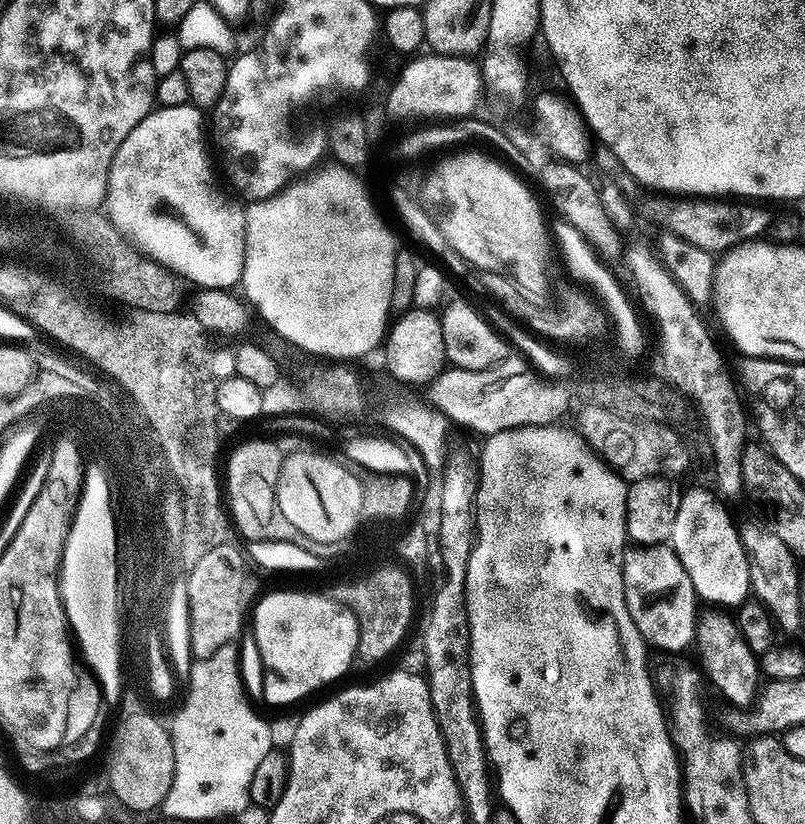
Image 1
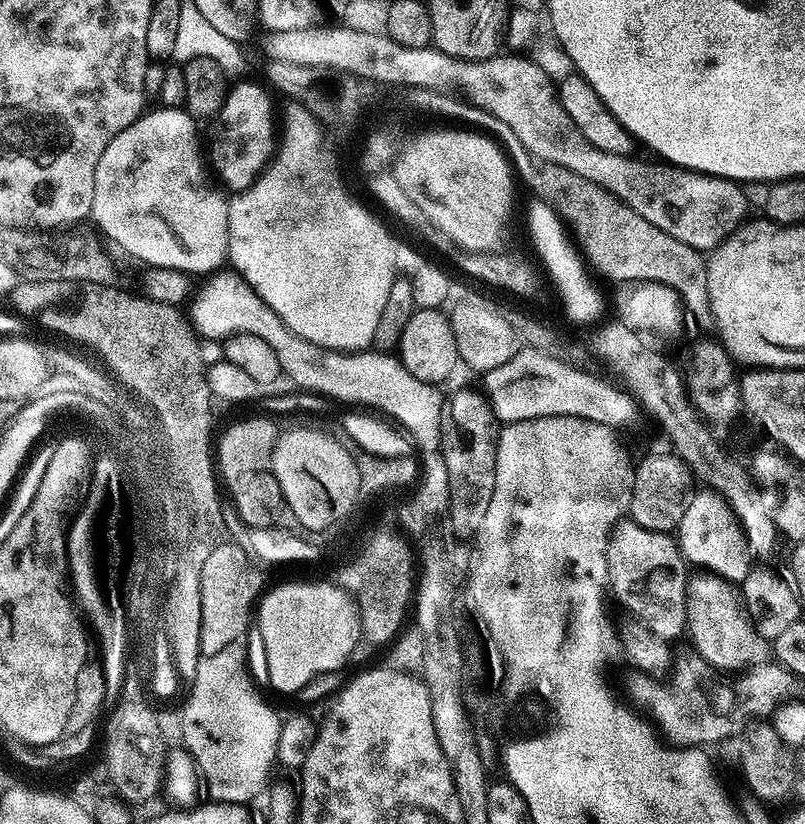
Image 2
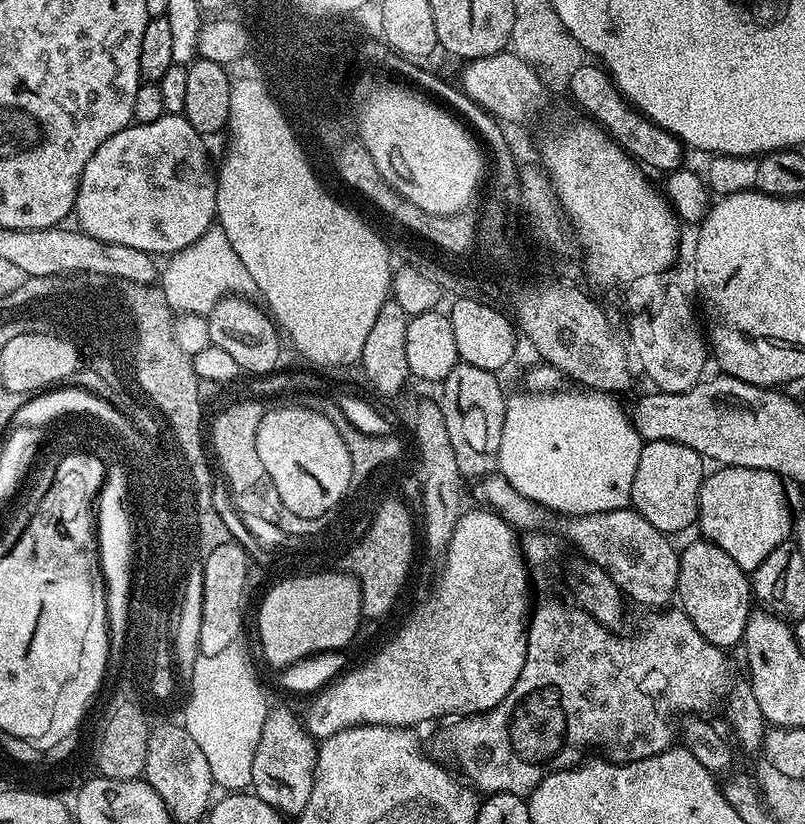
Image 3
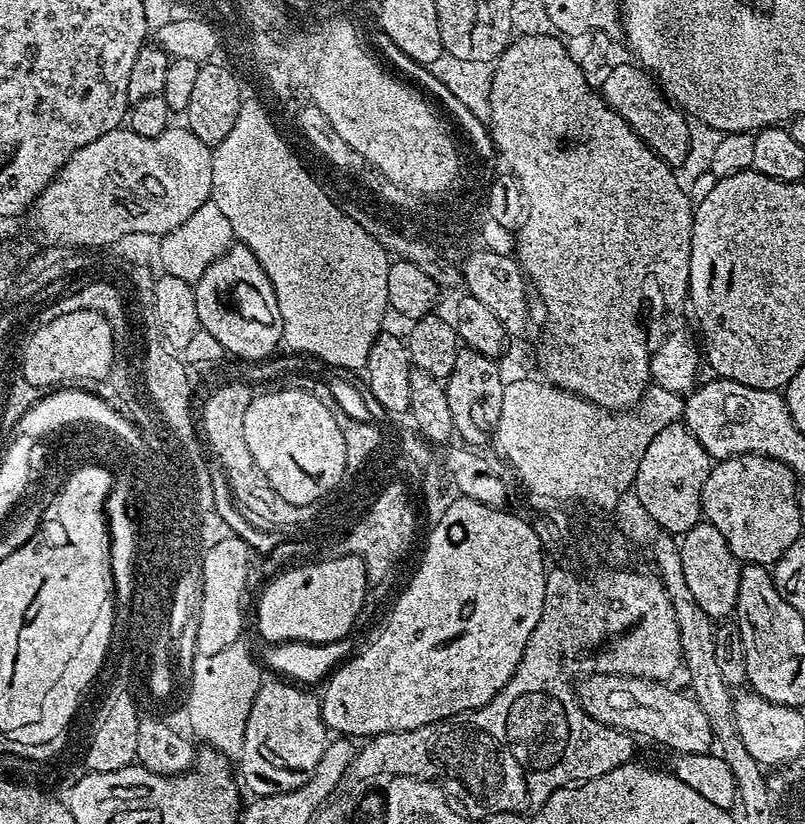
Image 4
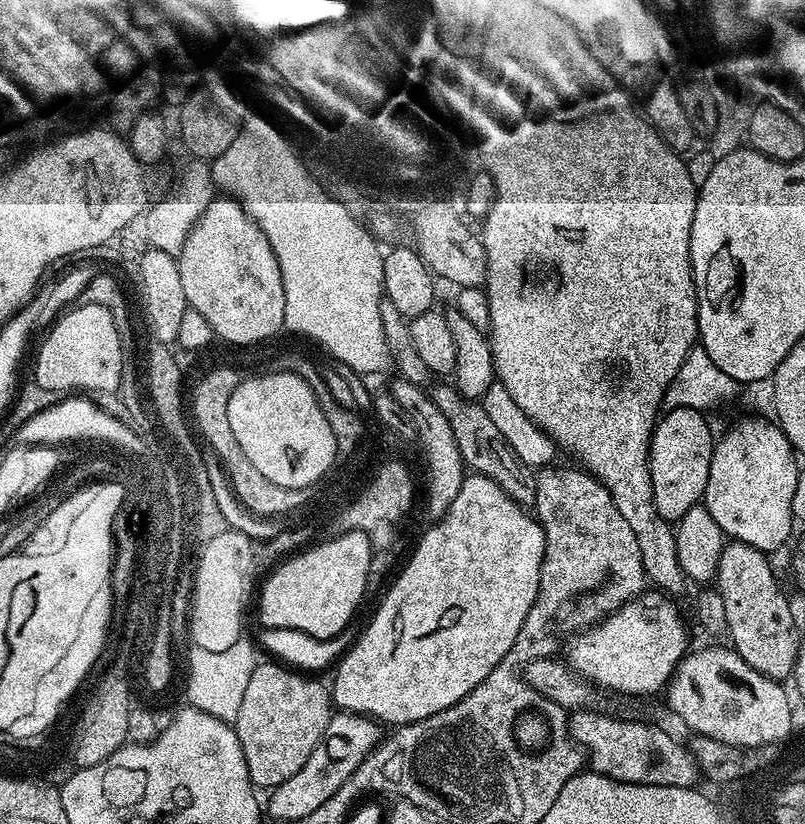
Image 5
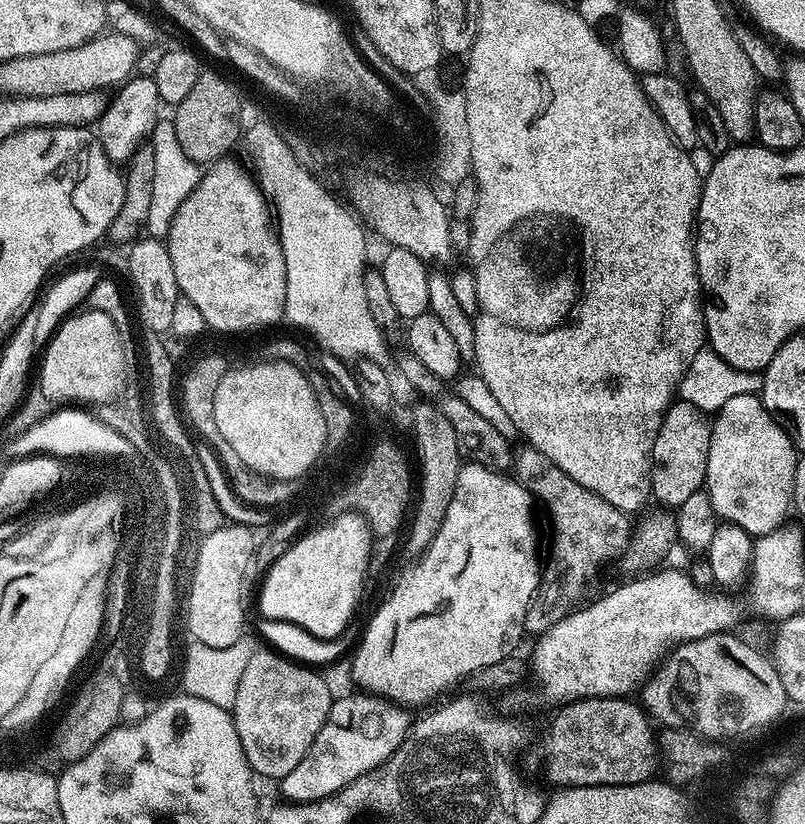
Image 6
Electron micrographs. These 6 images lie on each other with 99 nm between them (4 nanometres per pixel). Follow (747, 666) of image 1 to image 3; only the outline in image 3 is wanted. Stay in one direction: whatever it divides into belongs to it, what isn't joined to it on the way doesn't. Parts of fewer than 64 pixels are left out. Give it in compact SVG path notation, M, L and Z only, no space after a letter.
M697 538L685 548L681 547L679 554L676 583L679 607L690 618L690 622L694 622L698 634L702 634L706 643L725 650L731 650L735 644L737 647L744 639L746 622L754 611L754 588L749 573L743 572L738 562L726 554L726 550L703 538Z

